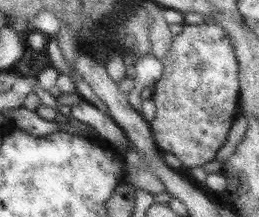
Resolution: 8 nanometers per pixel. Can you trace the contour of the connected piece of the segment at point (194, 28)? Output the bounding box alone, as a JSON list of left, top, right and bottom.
[150,24,241,169]

